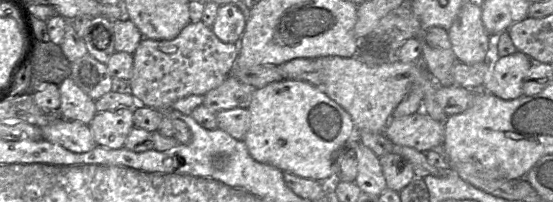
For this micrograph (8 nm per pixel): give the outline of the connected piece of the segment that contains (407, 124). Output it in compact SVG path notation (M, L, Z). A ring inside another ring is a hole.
M424 111L391 118L384 135L395 145L408 146L420 152L438 148L444 139L444 122L431 118Z

